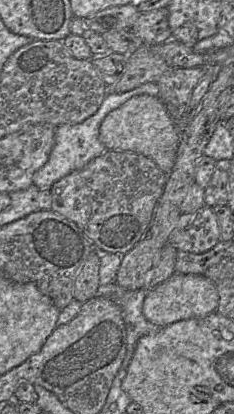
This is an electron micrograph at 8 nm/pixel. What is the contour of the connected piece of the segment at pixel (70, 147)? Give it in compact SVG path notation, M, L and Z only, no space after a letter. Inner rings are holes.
M155 82L144 83L124 93L108 92L95 114L81 123L64 124L56 127L54 145L47 162L34 173L32 179L33 185L39 190L50 190L51 186L61 178L73 171L83 169L90 161L102 155L107 150L99 140L99 128L106 115L134 96L147 94L158 97L158 93L159 87Z

